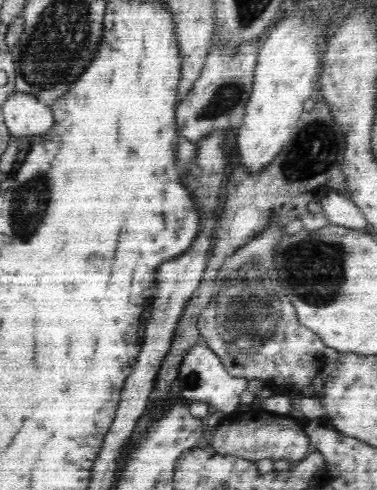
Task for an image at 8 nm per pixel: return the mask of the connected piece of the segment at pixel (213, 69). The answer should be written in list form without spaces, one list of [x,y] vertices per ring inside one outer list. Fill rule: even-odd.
[[[262,40],[246,41],[232,55],[223,53],[219,41],[213,43],[198,81],[176,106],[177,130],[182,138],[198,143],[216,130],[226,133],[233,127],[241,126],[253,86],[261,43]]]

